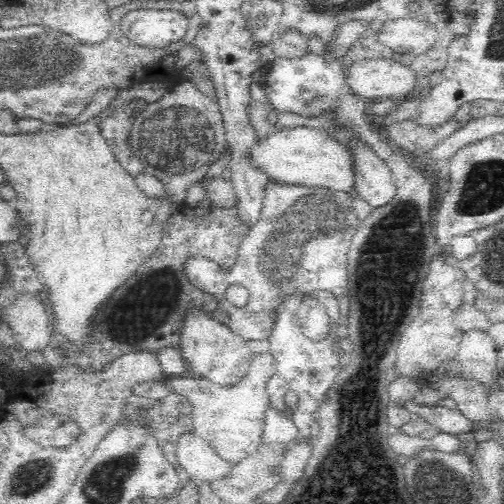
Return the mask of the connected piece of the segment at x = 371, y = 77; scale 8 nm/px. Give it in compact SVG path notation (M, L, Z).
M394 58L367 59L347 68L345 84L356 97L400 101L413 96L417 78L411 66Z

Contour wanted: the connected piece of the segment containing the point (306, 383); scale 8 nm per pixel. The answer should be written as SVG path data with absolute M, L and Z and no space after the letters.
M328 294L322 296L322 306L329 313L330 330L329 335L323 341L312 341L307 339L301 331L297 312L301 304L300 295L290 295L285 298L285 301L277 306L275 312L275 321L271 328L270 340L266 343L266 349L275 358L276 372L280 378L286 381L289 390L293 391L298 398L296 410L294 410L294 424L300 432L300 436L310 438L311 424L314 422L314 410L318 408L318 404L322 404L326 390L334 384L334 380L342 371L342 363L338 356L338 352L332 352L332 344L334 344L337 334L340 331L339 320L339 302L336 296Z

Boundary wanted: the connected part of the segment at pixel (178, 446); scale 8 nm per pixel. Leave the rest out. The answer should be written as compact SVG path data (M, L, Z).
M193 432L183 434L174 445L177 462L190 478L211 483L230 474L232 464L222 460L208 442Z

